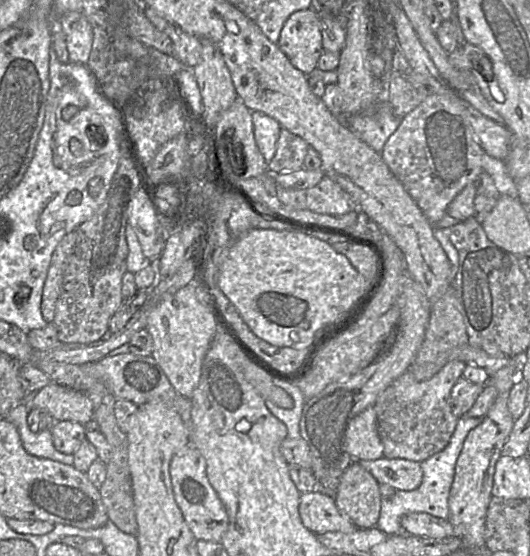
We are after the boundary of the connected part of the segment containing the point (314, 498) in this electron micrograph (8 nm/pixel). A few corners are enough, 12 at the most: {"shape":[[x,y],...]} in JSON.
{"shape":[[315,491],[300,495],[299,515],[312,533],[352,533],[358,528]]}

